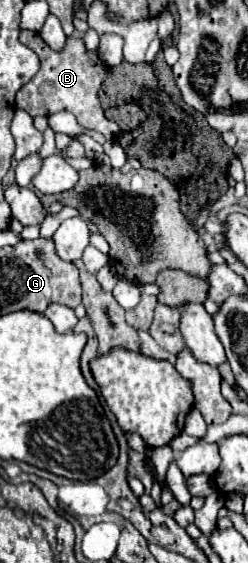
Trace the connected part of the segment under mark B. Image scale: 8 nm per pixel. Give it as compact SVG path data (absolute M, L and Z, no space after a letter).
M20 31L20 41L40 57L40 71L34 75L34 79L30 83L26 83L16 93L16 105L20 109L30 113L32 117L52 115L52 113L66 109L66 111L74 113L76 119L86 129L94 129L94 131L102 133L106 139L114 139L116 135L122 133L122 129L116 121L110 121L104 117L104 111L98 101L98 89L104 81L104 63L100 61L100 57L96 53L86 51L82 39L68 37L62 51L52 51L36 31Z

